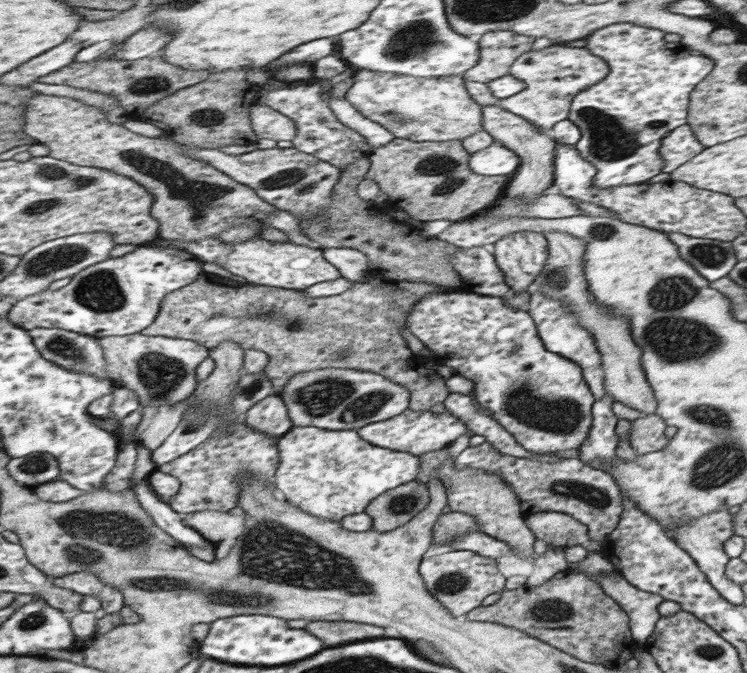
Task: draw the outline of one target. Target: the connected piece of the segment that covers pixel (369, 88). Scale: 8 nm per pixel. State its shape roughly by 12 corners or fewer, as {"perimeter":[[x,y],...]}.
{"perimeter":[[354,69],[345,97],[395,138],[483,130],[462,75]]}

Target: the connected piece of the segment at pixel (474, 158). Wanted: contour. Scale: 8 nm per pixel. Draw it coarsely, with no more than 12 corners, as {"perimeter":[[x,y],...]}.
{"perimeter":[[501,143],[469,154],[482,176],[516,172],[519,156]]}

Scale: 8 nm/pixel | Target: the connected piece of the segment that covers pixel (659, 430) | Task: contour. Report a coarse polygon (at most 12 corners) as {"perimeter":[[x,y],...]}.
{"perimeter":[[642,414],[628,431],[636,454],[662,450],[667,424]]}

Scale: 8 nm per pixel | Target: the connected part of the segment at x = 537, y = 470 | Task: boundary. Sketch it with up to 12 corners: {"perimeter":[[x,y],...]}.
{"perimeter":[[490,442],[456,468],[498,473],[524,516],[562,512],[604,542],[623,516],[622,487],[580,459],[530,460]]}

